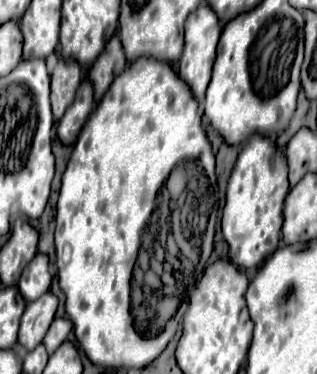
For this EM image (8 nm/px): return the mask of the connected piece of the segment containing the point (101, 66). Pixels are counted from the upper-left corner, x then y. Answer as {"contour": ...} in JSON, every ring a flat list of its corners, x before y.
{"contour":[[114,35,108,45,104,47,104,53,96,59,96,65,92,65,88,79,94,87,94,99,100,101,102,95,108,91,112,81,126,69,126,57,122,51,122,43,118,35]]}

